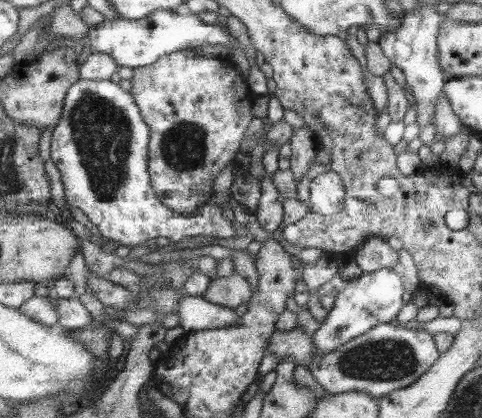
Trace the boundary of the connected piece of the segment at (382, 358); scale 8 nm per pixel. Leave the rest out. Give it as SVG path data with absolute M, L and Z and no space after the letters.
M401 323L378 325L370 332L335 348L333 352L320 356L314 356L314 349L313 337L299 327L273 332L268 343L268 351L274 353L279 362L289 357L294 365L307 367L326 392L369 392L379 399L413 384L437 360L437 348L432 335Z

